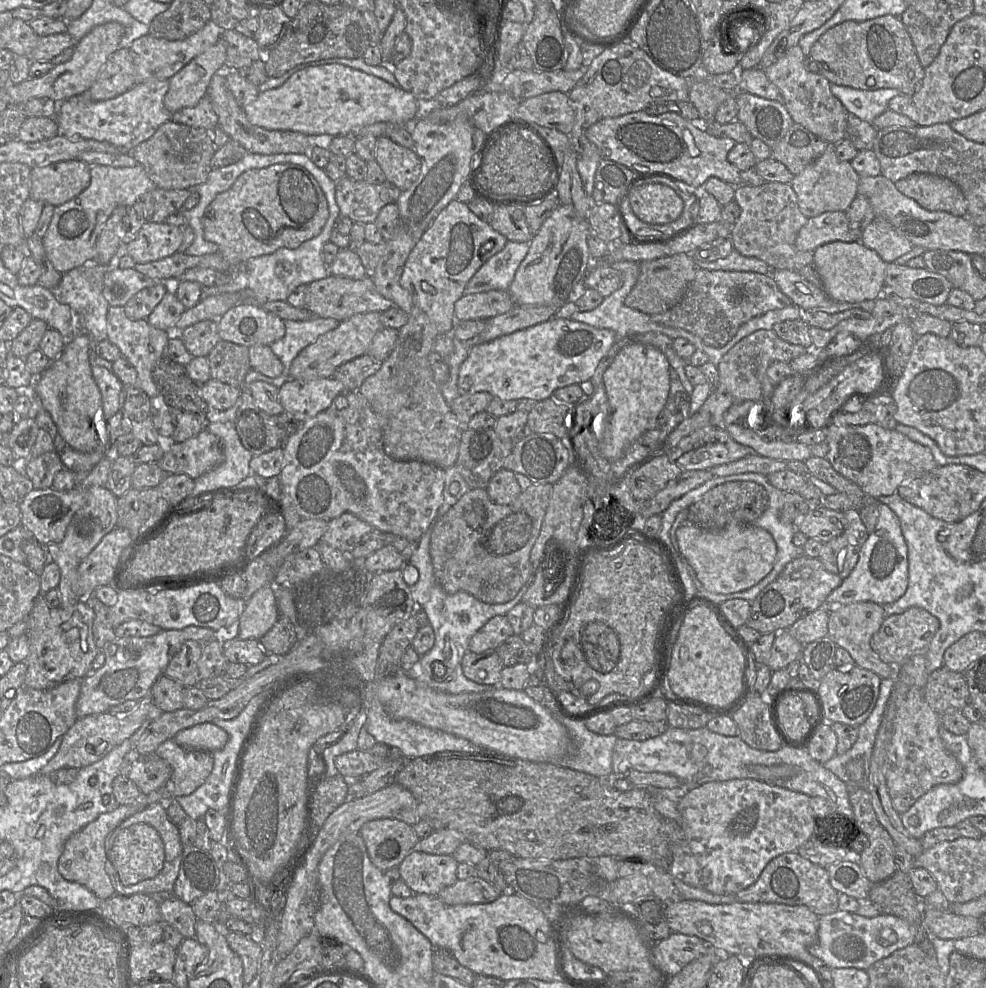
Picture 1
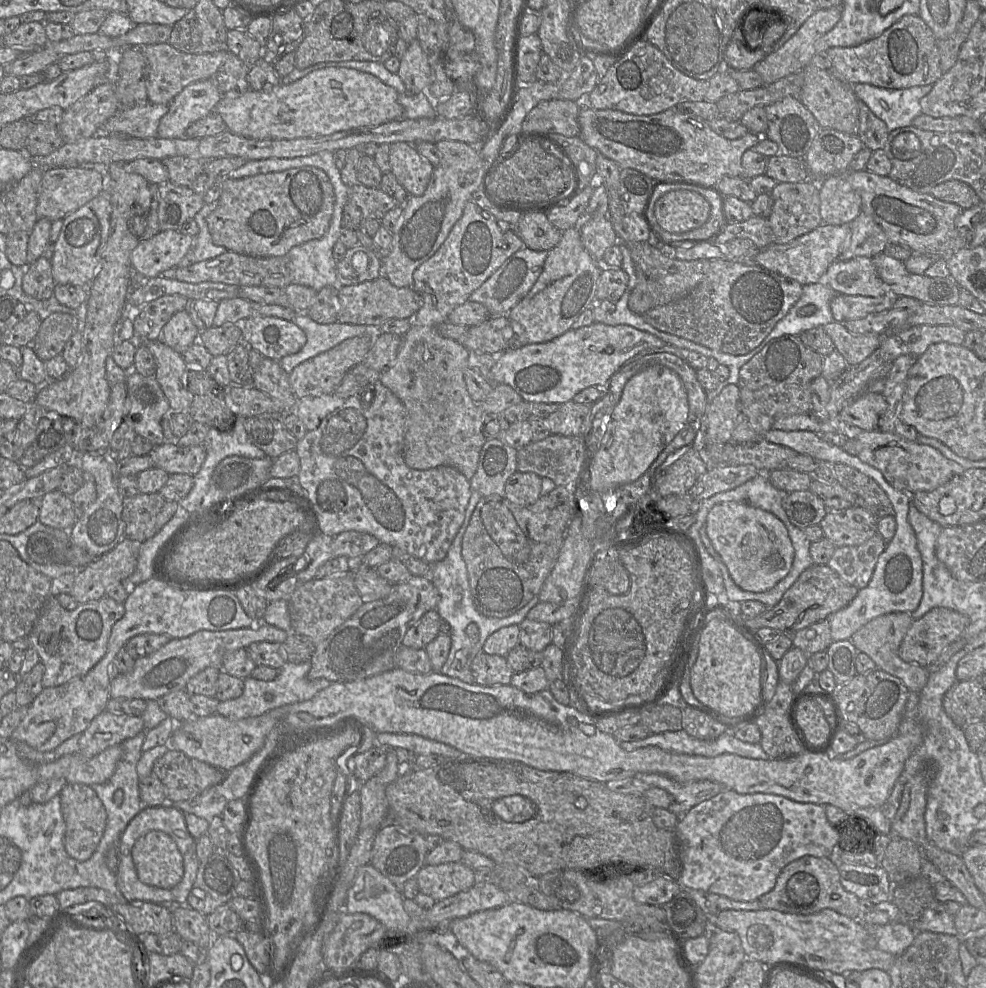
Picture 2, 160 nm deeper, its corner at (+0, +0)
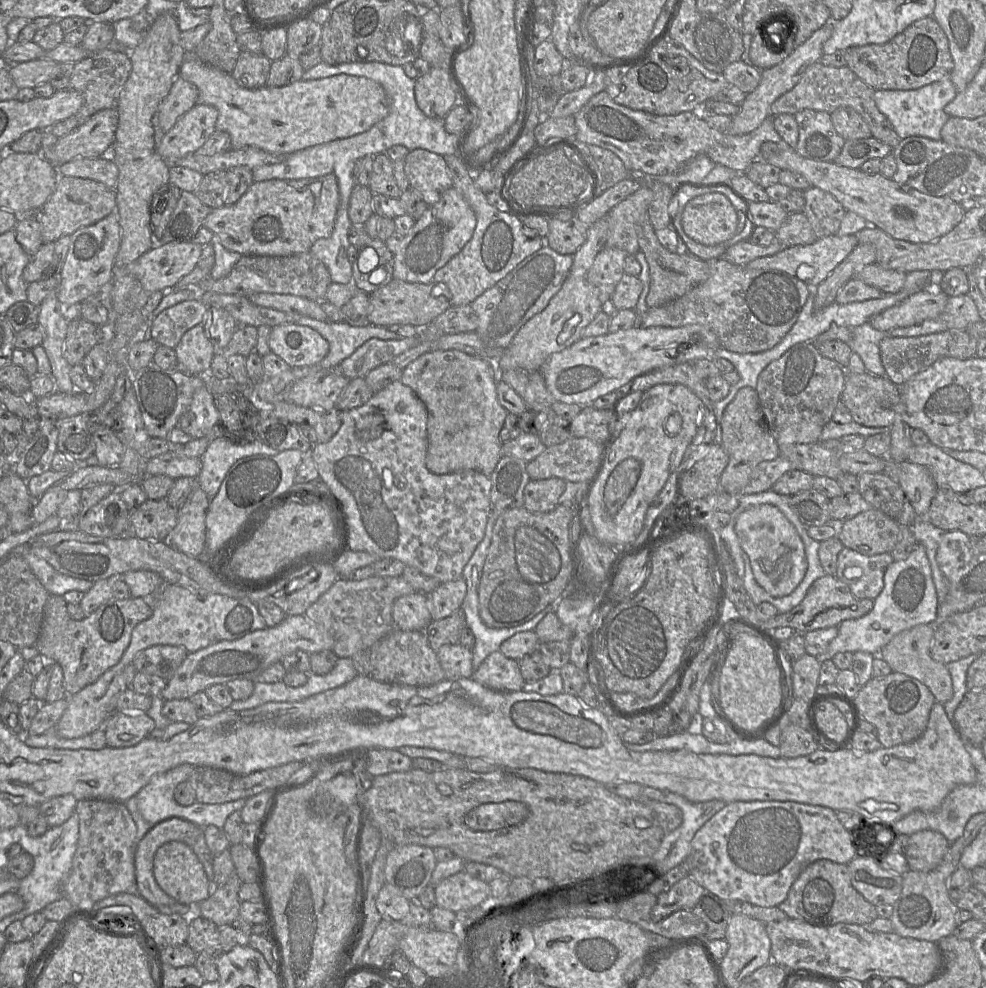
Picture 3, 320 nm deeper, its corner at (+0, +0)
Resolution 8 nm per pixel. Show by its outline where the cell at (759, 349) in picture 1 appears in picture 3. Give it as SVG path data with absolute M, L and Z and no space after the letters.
M812 342L799 343L768 364L759 374L756 392L769 431L777 444L810 444L821 440L823 427L841 402L847 372L820 354Z

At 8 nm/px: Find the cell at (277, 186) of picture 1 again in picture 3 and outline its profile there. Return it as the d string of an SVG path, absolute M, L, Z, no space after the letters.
M333 174L300 179L257 181L237 202L212 209L203 225L214 233L224 248L241 255L288 256L309 252L316 240L327 238L332 234L339 203L338 182Z

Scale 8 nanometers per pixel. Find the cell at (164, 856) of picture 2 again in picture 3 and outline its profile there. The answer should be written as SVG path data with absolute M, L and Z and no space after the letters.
M169 841L158 848L153 859L153 874L163 892L188 906L197 906L207 899L214 886L193 850L179 841Z

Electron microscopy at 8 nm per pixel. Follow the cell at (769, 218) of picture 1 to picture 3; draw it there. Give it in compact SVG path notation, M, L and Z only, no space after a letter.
M809 187L803 191L805 207L802 213L809 220L816 237L822 238L838 233L846 208L831 194Z

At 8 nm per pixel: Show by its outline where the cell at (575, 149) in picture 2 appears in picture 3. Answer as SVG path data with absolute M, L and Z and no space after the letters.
M570 139L582 151L597 176L597 193L602 194L620 181L630 179L630 171L622 160L610 150Z

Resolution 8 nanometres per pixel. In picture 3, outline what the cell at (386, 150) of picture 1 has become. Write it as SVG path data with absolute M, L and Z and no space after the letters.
M410 150L404 158L404 171L410 187L416 190L429 206L437 203L447 189L454 187L444 156L428 150Z

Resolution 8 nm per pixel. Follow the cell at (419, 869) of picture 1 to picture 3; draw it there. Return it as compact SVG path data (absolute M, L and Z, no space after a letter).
M465 870L443 879L434 892L436 905L455 913L477 907L490 898L489 884Z

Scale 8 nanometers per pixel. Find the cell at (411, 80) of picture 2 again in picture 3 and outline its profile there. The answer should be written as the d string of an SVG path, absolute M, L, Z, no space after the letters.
M431 67L427 74L415 80L414 92L418 107L428 117L444 119L458 102L462 104L444 68Z

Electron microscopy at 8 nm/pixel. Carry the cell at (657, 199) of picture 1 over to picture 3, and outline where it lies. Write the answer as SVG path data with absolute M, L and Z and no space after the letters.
M702 194L691 199L681 214L684 232L694 241L714 246L737 233L737 211L722 194Z

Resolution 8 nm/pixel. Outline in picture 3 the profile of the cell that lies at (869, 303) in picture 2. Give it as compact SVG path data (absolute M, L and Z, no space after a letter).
M936 288L924 289L875 315L869 323L878 330L888 332L893 328L939 318L949 297L945 292Z

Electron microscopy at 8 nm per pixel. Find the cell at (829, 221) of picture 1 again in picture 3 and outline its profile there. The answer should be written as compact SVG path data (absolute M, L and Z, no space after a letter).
M855 234L830 235L819 238L811 244L786 247L772 256L756 258L745 266L752 270L775 270L796 277L810 288L816 288L853 251L858 243L858 238Z

